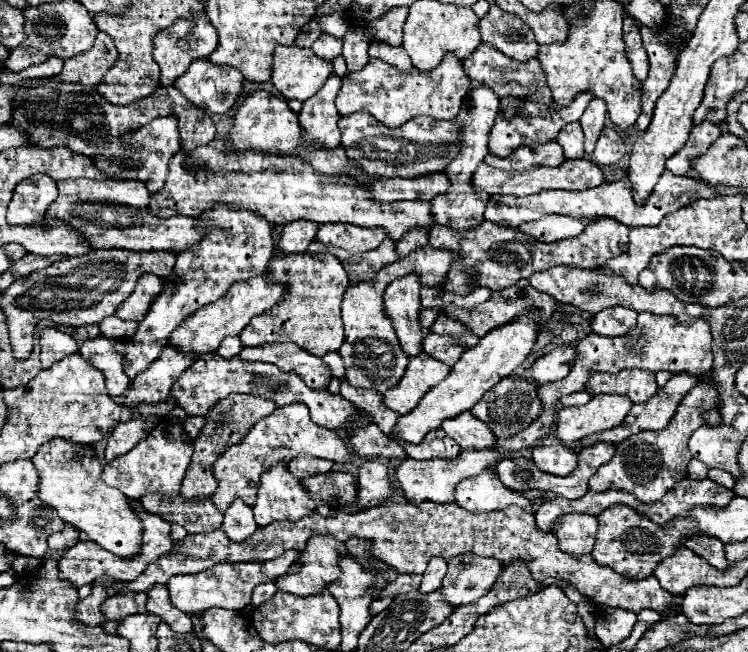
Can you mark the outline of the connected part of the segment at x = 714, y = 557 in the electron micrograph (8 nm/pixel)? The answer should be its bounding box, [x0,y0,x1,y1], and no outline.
[682,533,730,569]

